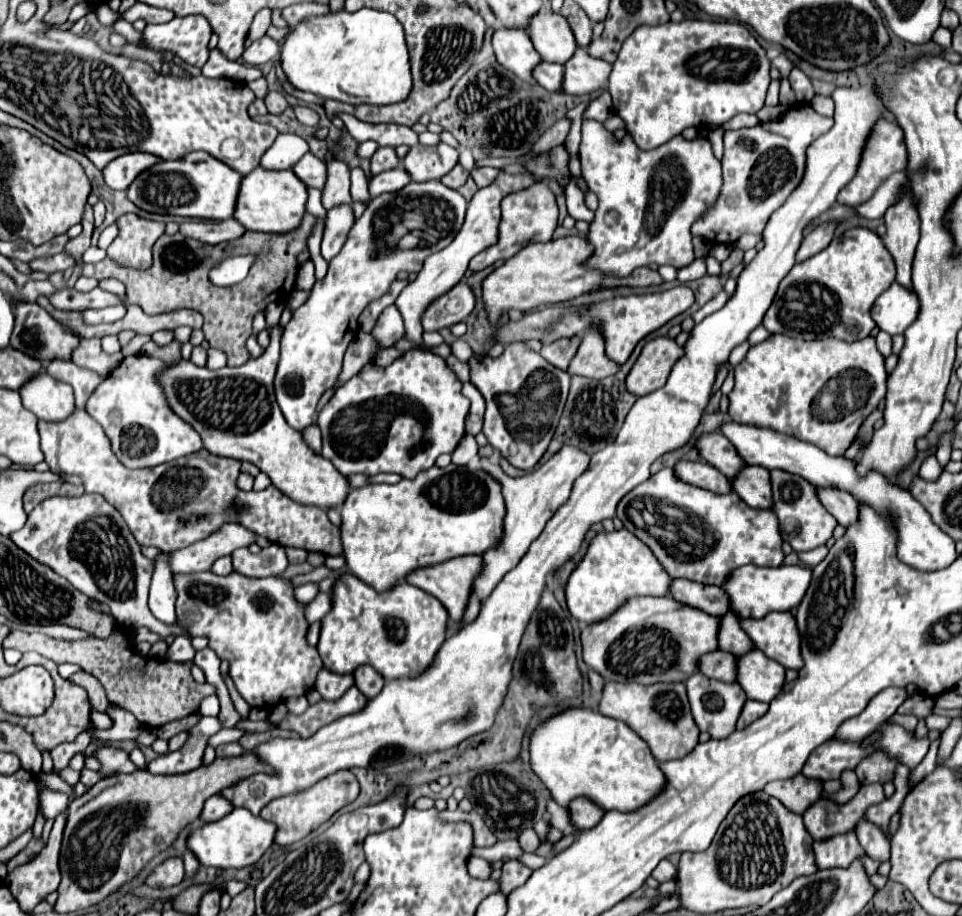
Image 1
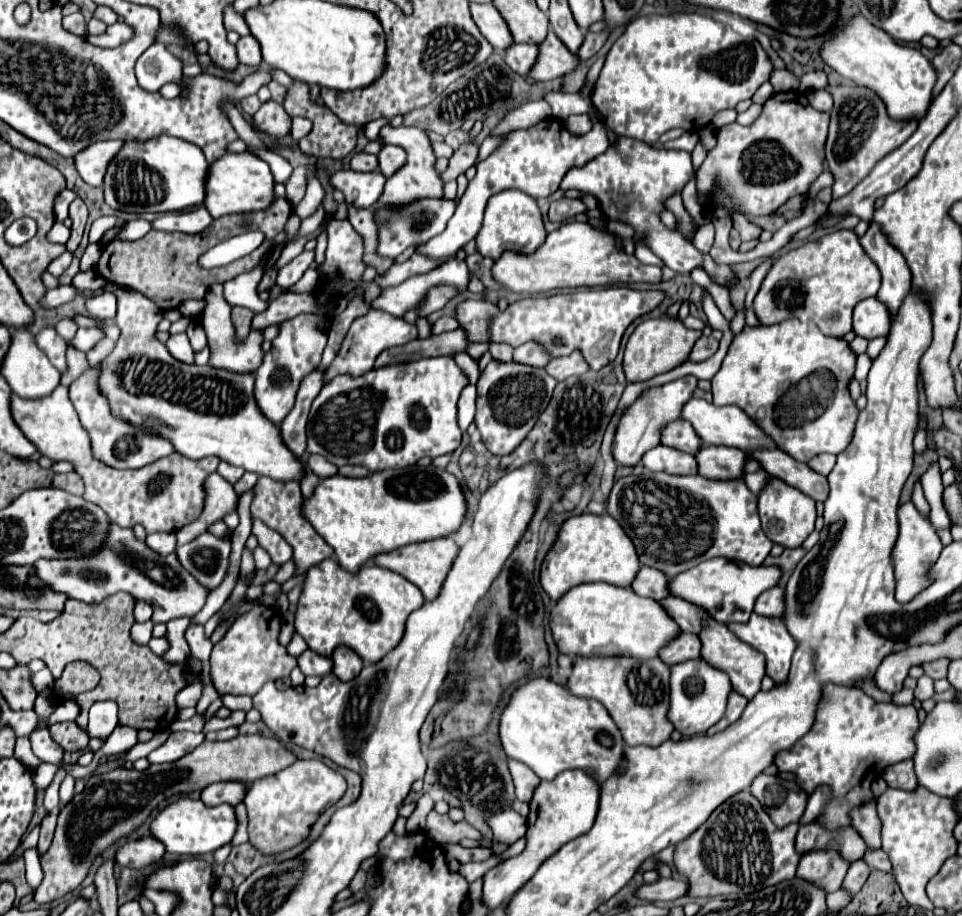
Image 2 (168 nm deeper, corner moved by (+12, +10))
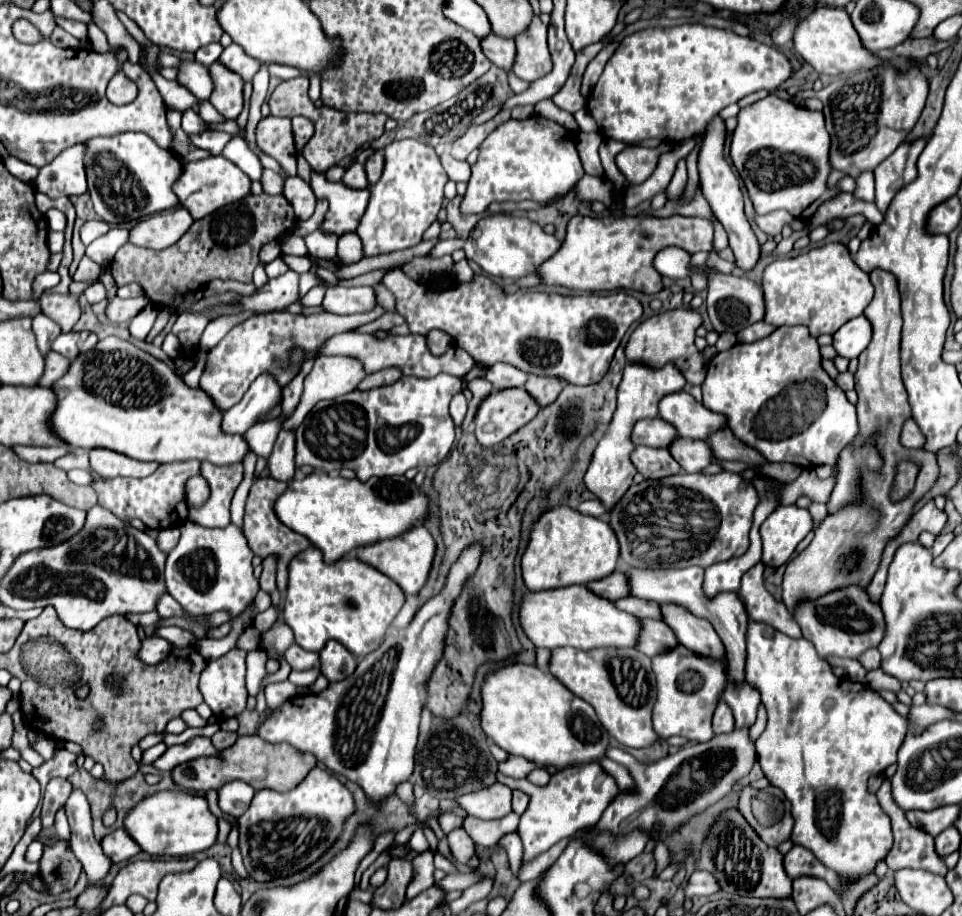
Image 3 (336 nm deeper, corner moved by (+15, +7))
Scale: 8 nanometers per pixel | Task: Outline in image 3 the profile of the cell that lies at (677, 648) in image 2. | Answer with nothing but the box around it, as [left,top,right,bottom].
[636,619,678,657]

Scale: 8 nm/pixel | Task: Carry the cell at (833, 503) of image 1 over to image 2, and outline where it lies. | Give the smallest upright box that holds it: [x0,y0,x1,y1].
[749,450,827,502]

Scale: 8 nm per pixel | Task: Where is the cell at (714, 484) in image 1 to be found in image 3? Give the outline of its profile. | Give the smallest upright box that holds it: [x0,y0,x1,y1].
[630,447,680,479]

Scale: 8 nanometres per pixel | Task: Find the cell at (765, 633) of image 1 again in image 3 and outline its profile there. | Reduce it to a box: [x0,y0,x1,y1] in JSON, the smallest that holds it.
[746,621,906,883]

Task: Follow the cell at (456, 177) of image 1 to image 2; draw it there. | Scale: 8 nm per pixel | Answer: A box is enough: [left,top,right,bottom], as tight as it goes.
[441,142,479,182]

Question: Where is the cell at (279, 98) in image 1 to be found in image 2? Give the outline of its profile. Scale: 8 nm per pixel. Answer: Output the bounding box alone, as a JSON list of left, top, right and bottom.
[253,100,291,138]

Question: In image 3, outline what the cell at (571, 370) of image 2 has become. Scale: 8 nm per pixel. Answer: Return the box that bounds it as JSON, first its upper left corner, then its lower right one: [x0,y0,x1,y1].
[524,375,562,407]

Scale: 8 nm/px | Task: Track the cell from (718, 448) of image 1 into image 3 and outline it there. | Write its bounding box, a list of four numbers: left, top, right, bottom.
[632,417,676,447]

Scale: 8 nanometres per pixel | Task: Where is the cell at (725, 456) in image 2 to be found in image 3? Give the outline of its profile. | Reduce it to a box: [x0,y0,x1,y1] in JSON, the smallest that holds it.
[668,437,712,473]

